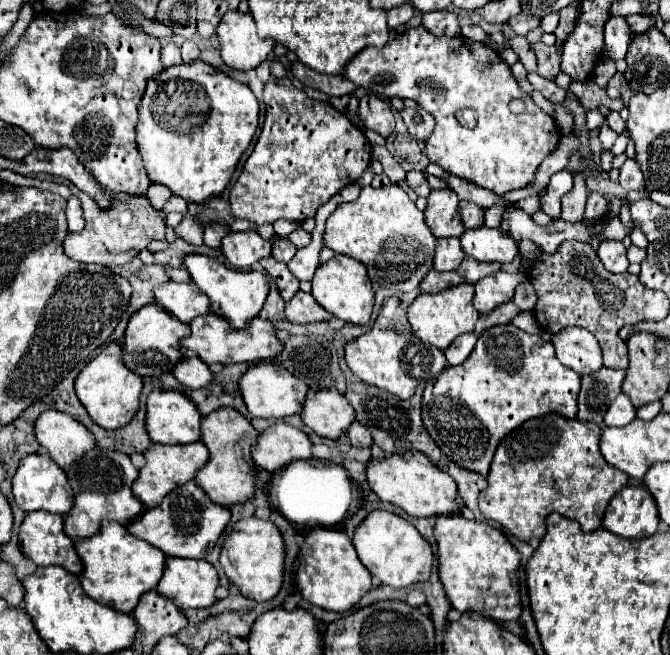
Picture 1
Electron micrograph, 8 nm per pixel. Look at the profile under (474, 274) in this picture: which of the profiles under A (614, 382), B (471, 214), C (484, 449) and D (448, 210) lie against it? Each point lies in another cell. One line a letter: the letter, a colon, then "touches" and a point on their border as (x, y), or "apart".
A: apart
B: apart
C: apart
D: apart

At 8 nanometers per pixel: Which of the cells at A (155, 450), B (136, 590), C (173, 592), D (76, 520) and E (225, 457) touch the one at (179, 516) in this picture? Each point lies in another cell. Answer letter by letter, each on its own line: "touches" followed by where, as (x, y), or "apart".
A: touches (167, 493)
B: touches (144, 541)
C: touches (184, 558)
D: touches (135, 517)
E: touches (208, 495)

